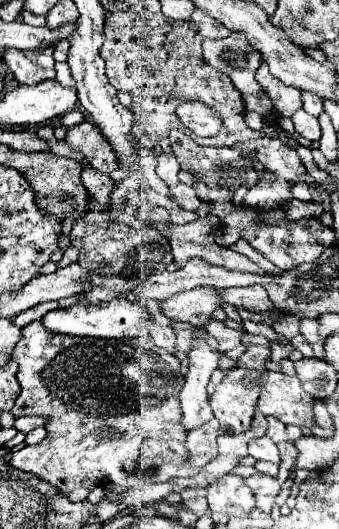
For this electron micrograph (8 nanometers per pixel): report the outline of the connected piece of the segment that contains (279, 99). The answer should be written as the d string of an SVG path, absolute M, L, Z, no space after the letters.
M261 62L259 70L255 72L255 78L267 90L267 94L273 100L279 116L291 117L297 110L302 108L301 92L293 86L285 86L281 80L273 78L269 74L269 66L265 66L265 62Z

